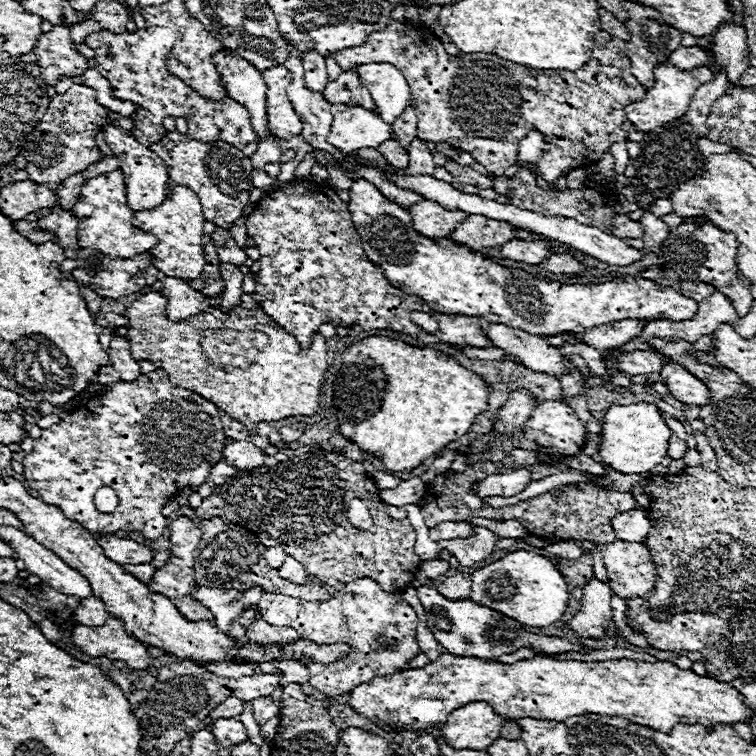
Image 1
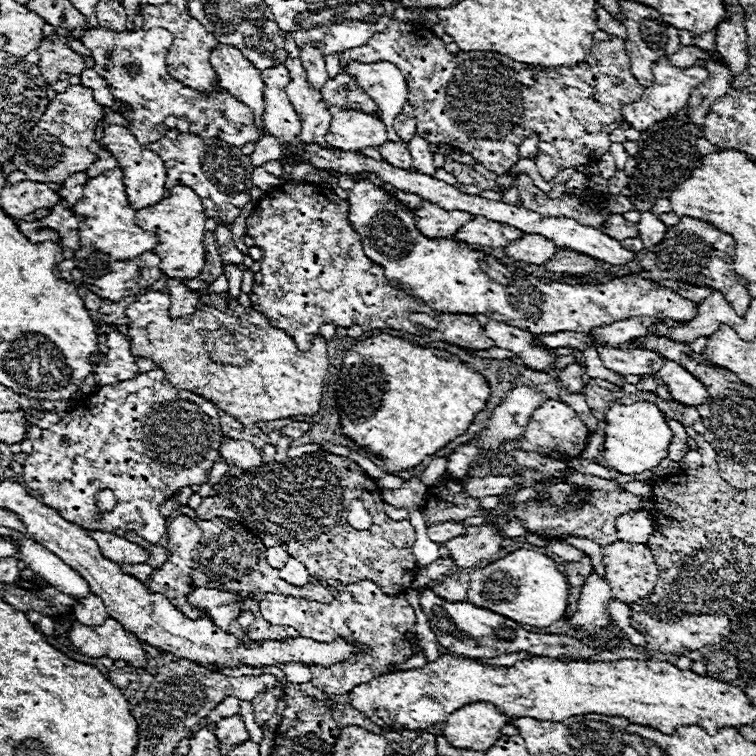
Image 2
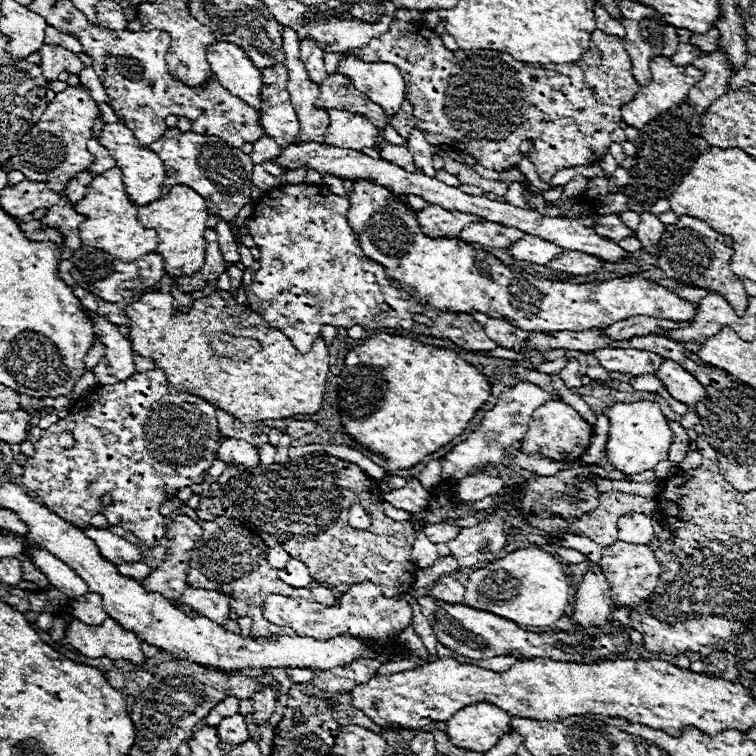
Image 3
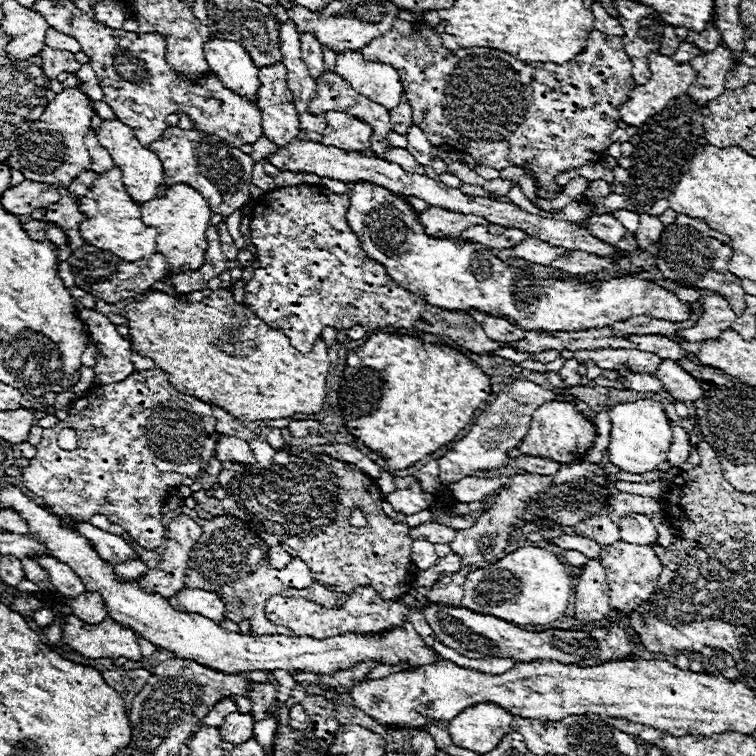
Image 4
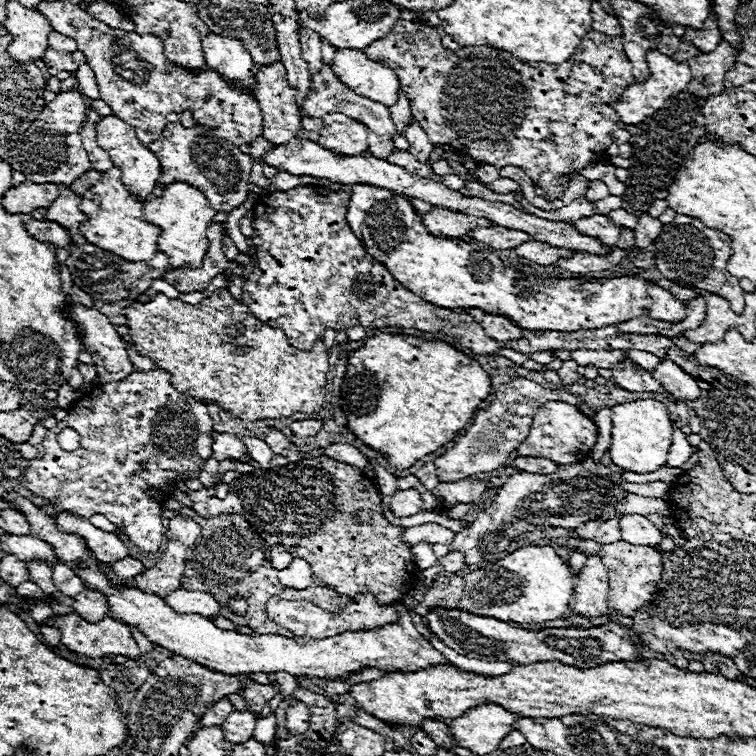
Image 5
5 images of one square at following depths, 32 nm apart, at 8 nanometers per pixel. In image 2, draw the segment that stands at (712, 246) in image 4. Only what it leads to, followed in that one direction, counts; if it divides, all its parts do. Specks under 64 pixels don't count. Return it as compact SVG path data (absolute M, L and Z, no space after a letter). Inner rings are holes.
M682 216L676 226L668 226L664 240L658 244L658 266L680 282L718 290L732 304L736 314L744 316L750 306L750 296L746 290L746 280L732 270L734 246L734 238L730 234L714 230L708 222Z

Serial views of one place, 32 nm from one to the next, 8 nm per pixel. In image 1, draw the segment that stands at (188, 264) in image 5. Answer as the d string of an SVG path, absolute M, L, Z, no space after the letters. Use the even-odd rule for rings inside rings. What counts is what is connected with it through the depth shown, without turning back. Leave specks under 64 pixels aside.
M174 186L170 190L170 196L158 204L152 210L142 210L136 212L132 218L134 226L140 226L140 230L152 232L158 238L158 244L150 250L152 256L156 256L156 268L170 276L170 278L182 278L182 280L192 280L198 278L202 272L204 262L204 248L202 248L202 228L204 228L204 212L200 198L196 192L192 192L186 186Z

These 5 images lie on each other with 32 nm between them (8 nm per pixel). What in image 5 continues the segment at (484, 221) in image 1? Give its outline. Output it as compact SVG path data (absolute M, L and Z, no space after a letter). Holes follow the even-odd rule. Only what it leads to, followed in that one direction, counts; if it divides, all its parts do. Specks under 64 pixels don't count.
M492 226L492 228L480 228L470 234L476 242L484 242L494 250L504 250L504 248L514 248L524 242L530 242L532 236L524 234L522 230L508 230L502 226Z

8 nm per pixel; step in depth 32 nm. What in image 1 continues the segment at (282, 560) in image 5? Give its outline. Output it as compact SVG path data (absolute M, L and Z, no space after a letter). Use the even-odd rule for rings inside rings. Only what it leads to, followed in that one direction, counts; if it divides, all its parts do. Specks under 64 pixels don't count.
M268 548L266 550L266 562L270 564L270 566L274 566L274 568L280 568L282 566L282 562L286 560L286 552L282 550L282 548Z

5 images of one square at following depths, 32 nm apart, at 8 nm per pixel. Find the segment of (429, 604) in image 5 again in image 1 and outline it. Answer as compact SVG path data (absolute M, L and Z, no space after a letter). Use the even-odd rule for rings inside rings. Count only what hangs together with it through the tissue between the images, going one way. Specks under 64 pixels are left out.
M456 572L454 576L444 576L438 580L438 594L450 600L466 600L470 594L470 574Z

